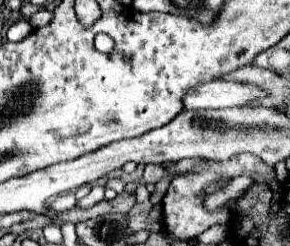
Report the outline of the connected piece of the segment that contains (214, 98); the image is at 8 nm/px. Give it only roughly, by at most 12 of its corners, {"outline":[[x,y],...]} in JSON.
{"outline":[[207,82],[183,98],[185,110],[243,106],[265,92],[251,84]]}

